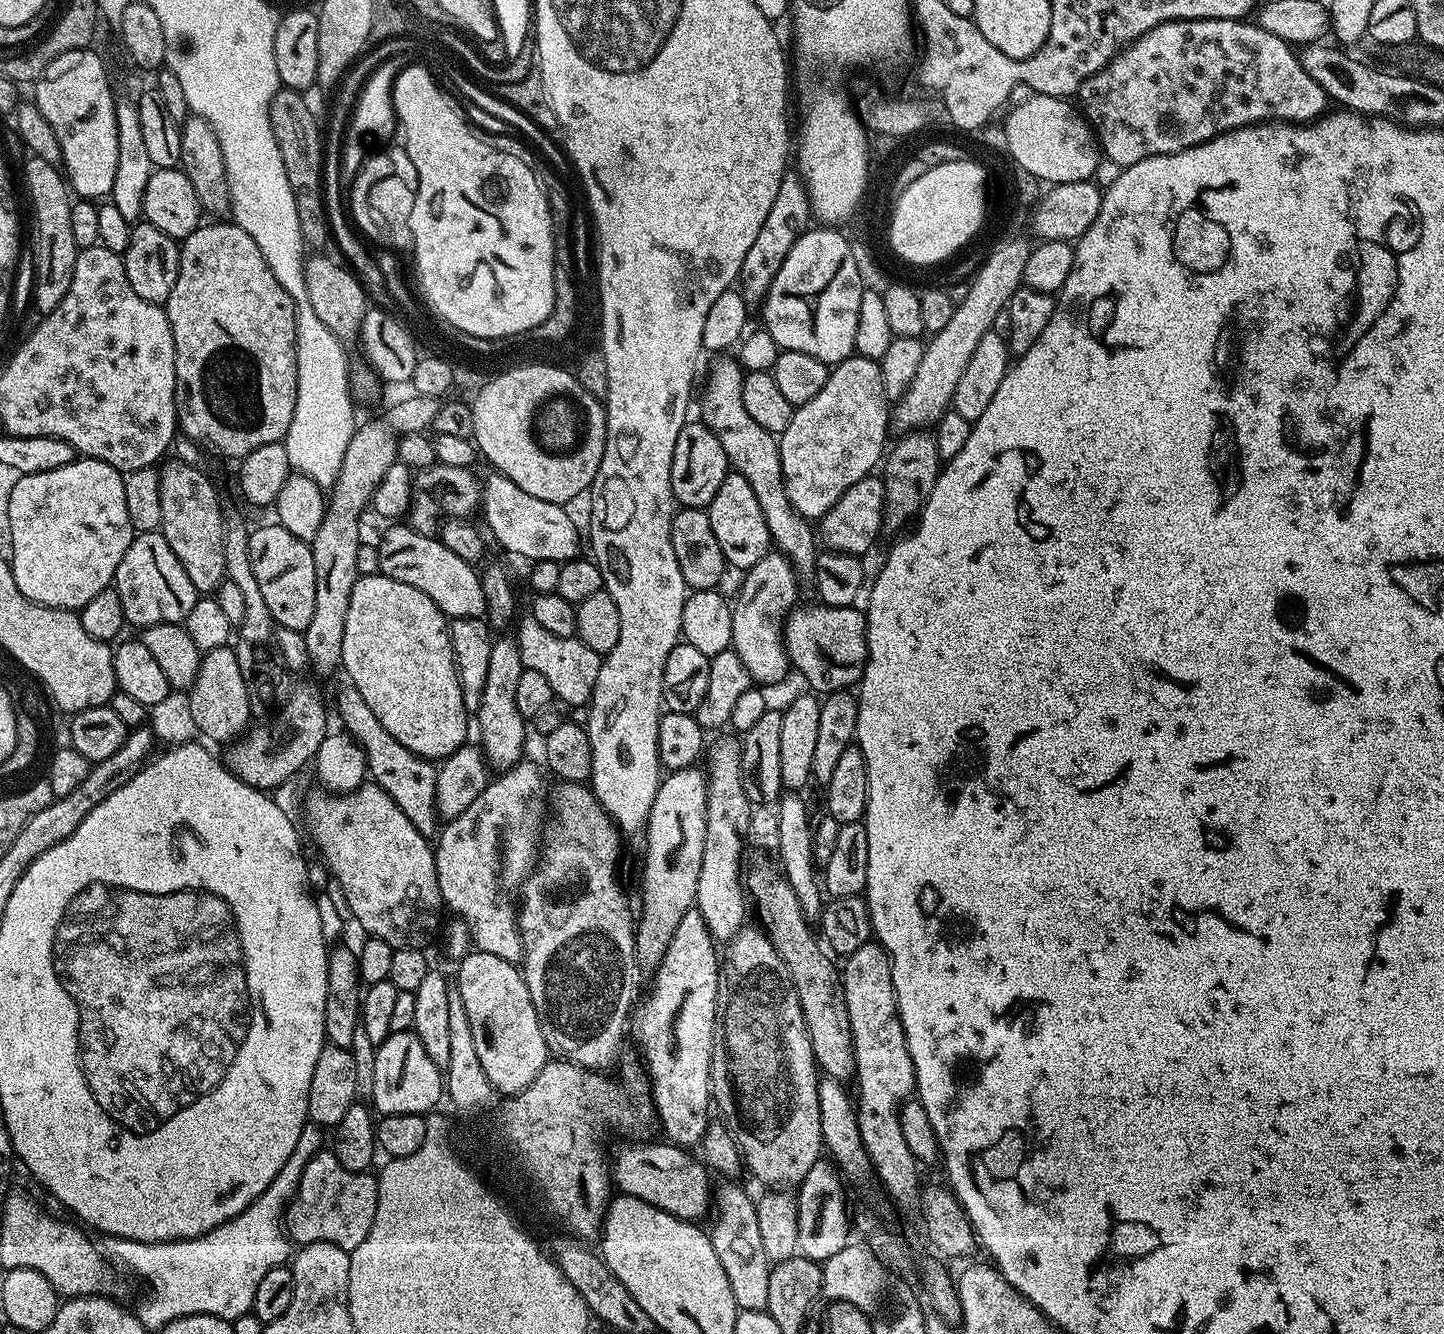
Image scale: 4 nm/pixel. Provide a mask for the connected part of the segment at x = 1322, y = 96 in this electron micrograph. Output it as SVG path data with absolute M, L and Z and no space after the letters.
M1247 19L1171 20L1154 26L1123 48L1098 74L1082 82L1078 104L1096 133L1101 153L1120 164L1116 166L1181 152L1247 124L1307 124L1320 119L1330 108L1327 94L1306 74L1293 45Z

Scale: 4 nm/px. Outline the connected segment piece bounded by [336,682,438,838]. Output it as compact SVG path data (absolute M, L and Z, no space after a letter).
M344 682L344 685L337 690L336 712L344 723L343 731L351 735L365 752L367 775L379 788L386 790L386 794L390 794L394 802L398 802L398 810L402 810L402 814L406 814L406 818L414 822L414 826L423 836L435 837L438 832L437 765L431 760L425 760L424 757L416 756L410 750L406 750L406 746L402 746L402 742L398 742L398 738L394 738L394 734L390 734L390 730L386 730L386 726L382 726L378 718L374 718L374 710L366 706L362 694L358 694L358 690L351 682Z

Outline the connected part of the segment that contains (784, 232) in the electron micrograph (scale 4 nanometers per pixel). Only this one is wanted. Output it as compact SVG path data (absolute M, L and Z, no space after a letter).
M785 174L782 178L782 186L778 186L774 203L766 213L766 222L762 222L762 230L758 230L758 238L754 238L746 258L742 258L738 289L740 288L741 294L744 295L745 305L746 303L763 305L766 294L770 290L770 282L774 282L774 274L782 270L782 262L786 262L786 254L790 254L790 246L794 246L794 242L798 242L800 235L808 231L812 219L808 187L799 175Z

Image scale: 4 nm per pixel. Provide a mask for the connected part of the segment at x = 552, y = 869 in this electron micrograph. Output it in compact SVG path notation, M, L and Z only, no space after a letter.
M567 782L559 787L550 800L556 825L548 836L544 865L529 871L518 900L518 923L524 941L522 971L549 1049L582 1068L608 1070L620 1052L624 1027L629 1027L634 1005L641 995L642 964L636 955L634 916L632 920L628 896L619 880L622 836L591 787Z

